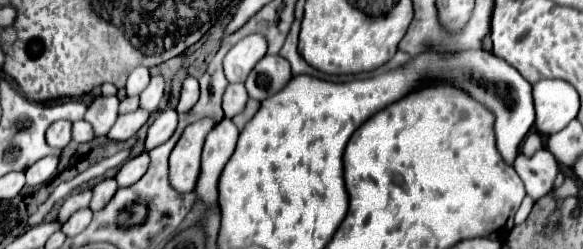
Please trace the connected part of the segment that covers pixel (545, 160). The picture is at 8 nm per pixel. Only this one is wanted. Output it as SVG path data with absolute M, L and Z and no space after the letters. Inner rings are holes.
M539 150L531 158L521 154L515 162L515 170L523 180L527 194L539 200L541 196L551 192L553 182L559 174L559 164L549 150Z

